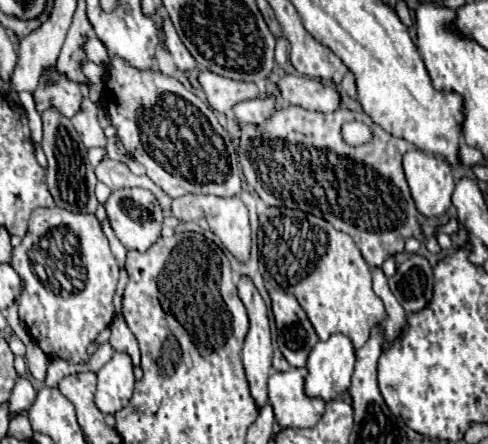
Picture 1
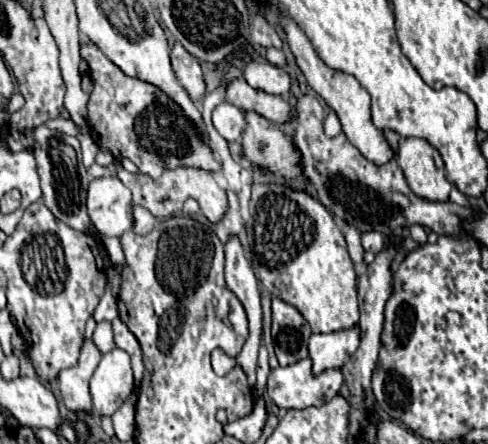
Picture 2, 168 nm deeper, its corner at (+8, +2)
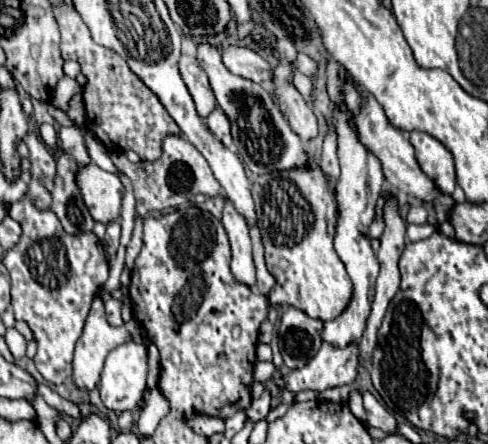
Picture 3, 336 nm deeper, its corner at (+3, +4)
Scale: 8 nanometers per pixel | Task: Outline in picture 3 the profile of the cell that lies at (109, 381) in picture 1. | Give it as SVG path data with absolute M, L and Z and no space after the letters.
M129 341L125 345L119 345L117 349L113 349L113 353L109 353L103 373L101 373L101 385L99 385L99 393L101 393L101 401L107 409L113 409L117 413L121 411L131 411L143 397L143 391L147 389L147 345L145 343L135 343Z

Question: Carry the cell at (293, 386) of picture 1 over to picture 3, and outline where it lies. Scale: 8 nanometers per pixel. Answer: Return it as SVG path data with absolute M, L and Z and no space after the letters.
M323 343L319 353L301 369L291 371L287 377L277 377L277 385L293 393L311 389L325 391L345 383L353 383L359 369L359 345L349 343L347 347L335 347Z

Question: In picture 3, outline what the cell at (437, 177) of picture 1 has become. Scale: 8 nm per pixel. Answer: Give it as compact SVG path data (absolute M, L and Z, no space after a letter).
M423 131L411 133L411 145L415 147L417 161L423 169L423 173L435 181L435 185L443 193L453 193L455 189L455 167L453 167L453 155L431 135Z

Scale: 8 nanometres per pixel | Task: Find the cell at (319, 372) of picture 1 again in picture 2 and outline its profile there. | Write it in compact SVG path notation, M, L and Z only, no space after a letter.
M358 327L326 335L312 335L308 343L312 373L320 375L326 369L342 369L360 343L358 335L360 335Z

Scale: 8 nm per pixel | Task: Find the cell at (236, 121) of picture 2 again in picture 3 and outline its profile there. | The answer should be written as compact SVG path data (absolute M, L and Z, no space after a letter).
M215 109L205 119L205 125L227 149L233 149L233 141L231 141L231 133L229 133L229 119L225 117L225 113L221 113L221 109Z

